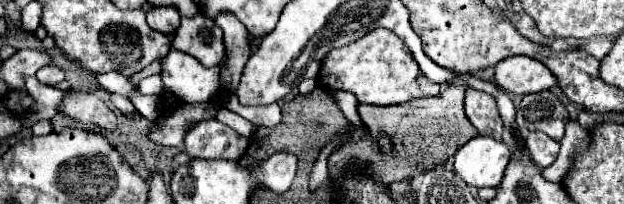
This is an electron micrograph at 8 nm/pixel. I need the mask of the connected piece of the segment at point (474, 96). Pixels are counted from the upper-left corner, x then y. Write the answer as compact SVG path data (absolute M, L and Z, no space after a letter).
M466 88L464 106L468 112L468 120L482 136L492 136L496 140L502 140L504 128L502 128L502 120L500 120L494 96L474 88Z

